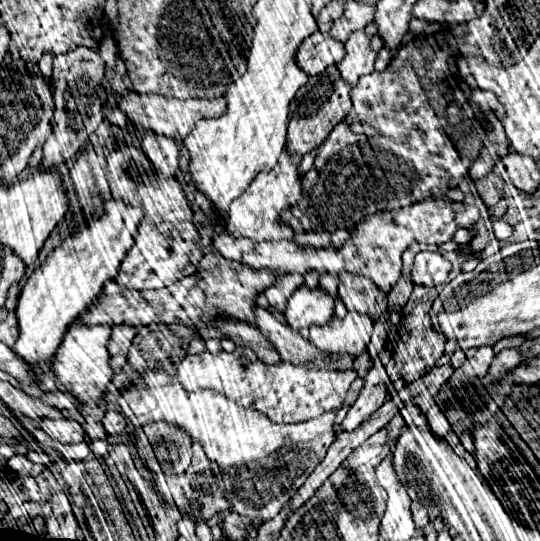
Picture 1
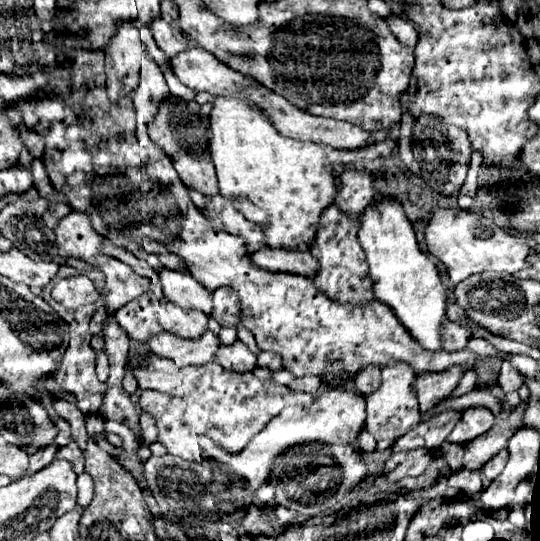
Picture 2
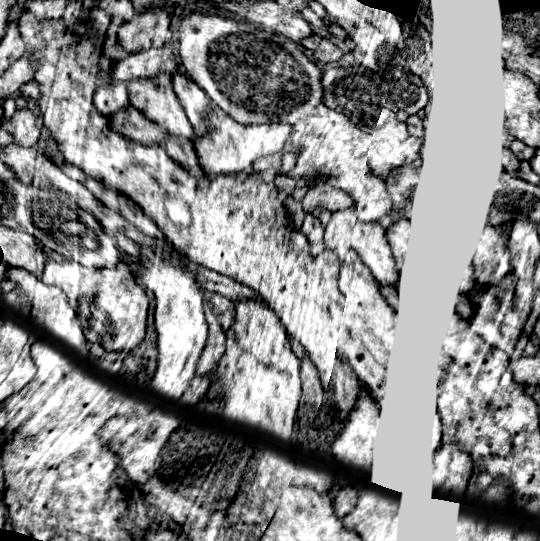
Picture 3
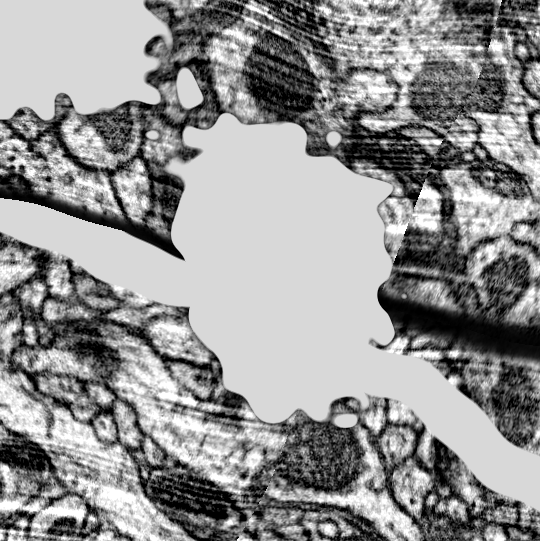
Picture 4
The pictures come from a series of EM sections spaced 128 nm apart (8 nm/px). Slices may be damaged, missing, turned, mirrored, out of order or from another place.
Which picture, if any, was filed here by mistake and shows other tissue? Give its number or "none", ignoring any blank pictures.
none

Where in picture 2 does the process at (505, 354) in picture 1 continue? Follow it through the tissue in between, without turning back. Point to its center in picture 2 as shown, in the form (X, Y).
(6, 460)

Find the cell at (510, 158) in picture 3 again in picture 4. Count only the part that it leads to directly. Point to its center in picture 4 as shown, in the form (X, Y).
(128, 435)

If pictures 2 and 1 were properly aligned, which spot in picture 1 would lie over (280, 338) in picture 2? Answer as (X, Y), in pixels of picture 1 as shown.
(232, 320)

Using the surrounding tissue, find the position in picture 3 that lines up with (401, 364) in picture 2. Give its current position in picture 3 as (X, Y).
(161, 180)

